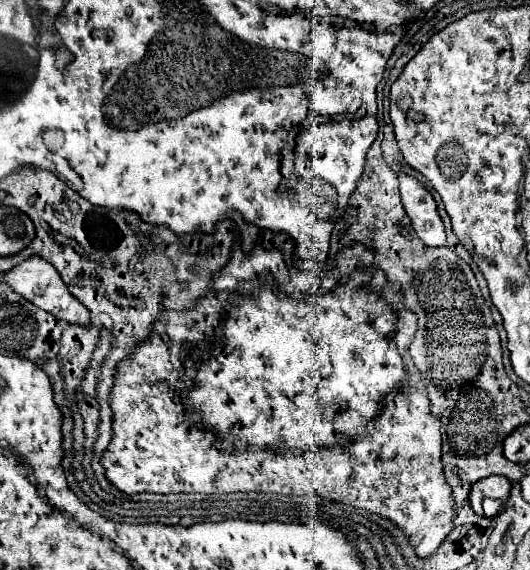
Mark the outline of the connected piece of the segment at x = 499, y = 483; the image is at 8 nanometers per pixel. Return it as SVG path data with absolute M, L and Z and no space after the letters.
M495 475L495 477L485 477L481 481L477 481L471 489L471 507L477 515L483 515L481 509L481 501L483 497L491 497L491 499L501 499L503 503L507 501L507 491L511 491L511 481L509 481L509 489L507 489L507 477L503 475Z

